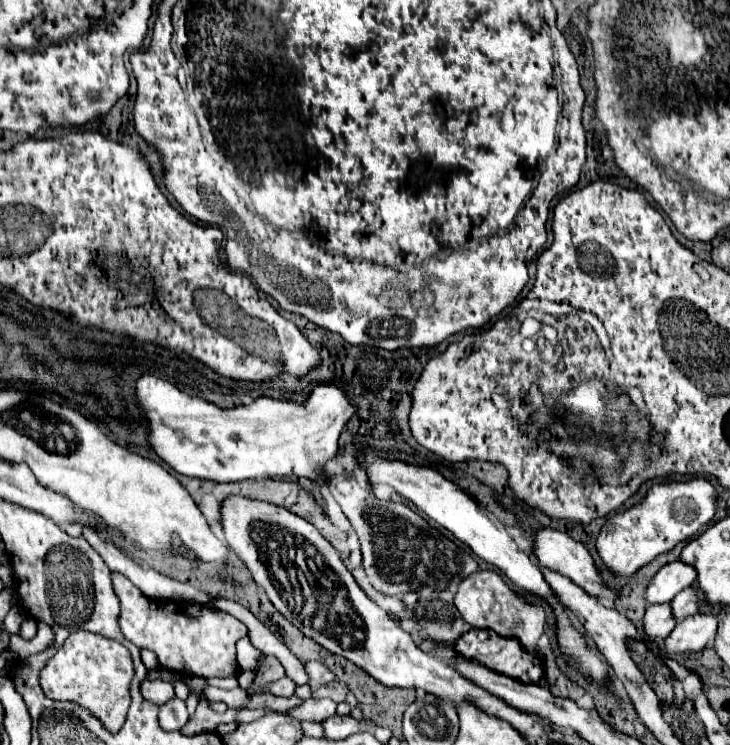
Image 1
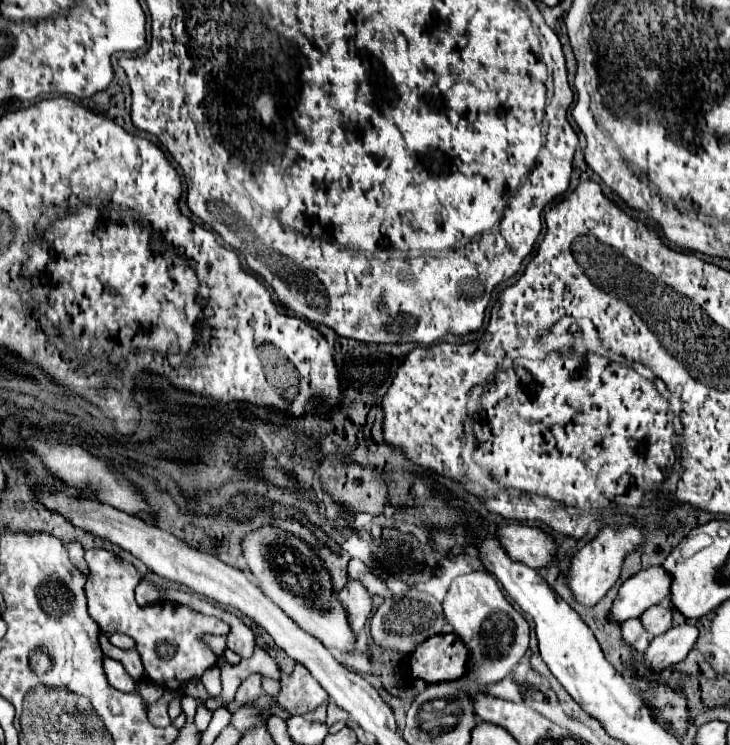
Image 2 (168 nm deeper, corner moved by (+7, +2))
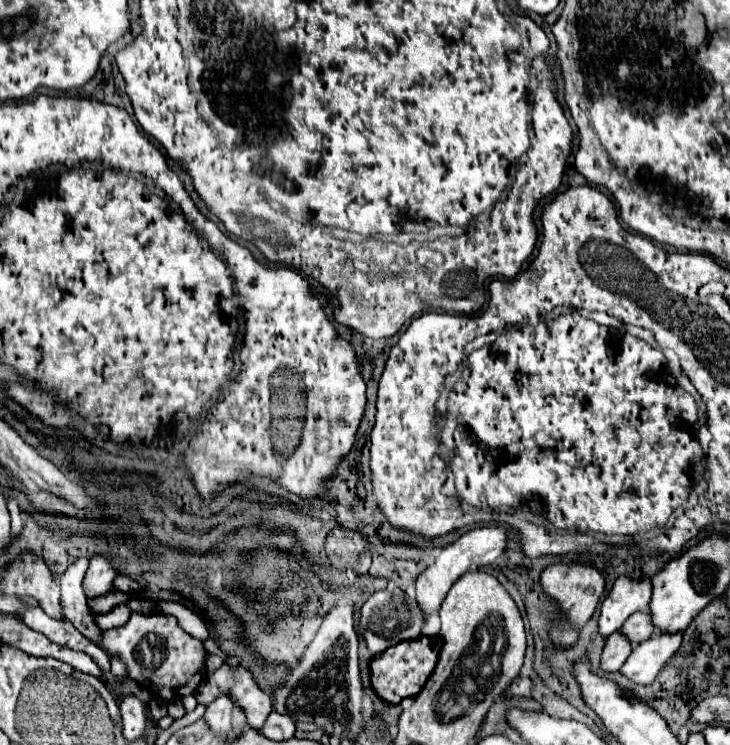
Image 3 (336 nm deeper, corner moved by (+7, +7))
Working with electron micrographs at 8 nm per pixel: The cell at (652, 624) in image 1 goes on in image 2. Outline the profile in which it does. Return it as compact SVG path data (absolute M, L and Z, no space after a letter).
M630 618L630 620L626 620L626 622L622 624L622 636L624 636L624 640L626 640L632 648L636 648L638 652L644 652L644 650L648 648L648 644L650 644L650 634L648 634L648 630L644 628L644 624L640 622L640 618Z

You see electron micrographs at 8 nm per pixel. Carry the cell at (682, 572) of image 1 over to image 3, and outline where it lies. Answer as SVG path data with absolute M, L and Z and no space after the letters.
M618 577L602 603L600 619L598 619L598 633L602 637L608 637L614 631L618 631L620 625L632 613L646 611L650 595L652 595L650 579L632 581L628 577Z

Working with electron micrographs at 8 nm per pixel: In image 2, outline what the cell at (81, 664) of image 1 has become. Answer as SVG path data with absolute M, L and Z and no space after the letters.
M42 648L30 654L30 666L32 666L32 670L34 670L38 676L46 674L48 670L52 670L50 664L52 664L52 660L50 660L50 656L48 656Z

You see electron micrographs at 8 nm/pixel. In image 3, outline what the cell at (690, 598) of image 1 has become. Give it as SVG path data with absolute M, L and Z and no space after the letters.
M634 613L632 617L628 617L624 621L624 625L620 627L620 633L632 643L638 645L646 639L650 639L654 635L656 629L652 629L652 625L648 625L648 613Z

